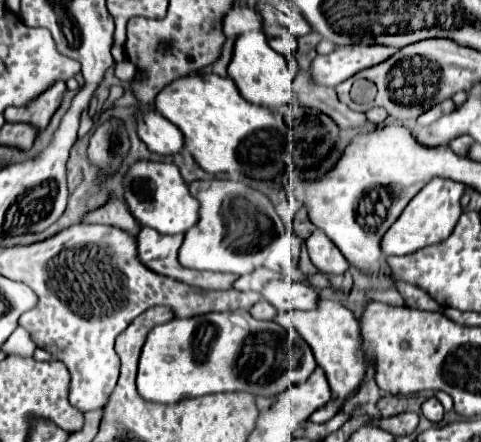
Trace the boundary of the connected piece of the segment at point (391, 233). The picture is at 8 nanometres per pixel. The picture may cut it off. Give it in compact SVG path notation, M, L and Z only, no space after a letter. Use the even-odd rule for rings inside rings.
M438 177L432 179L408 203L408 207L402 211L398 221L384 233L384 237L380 241L382 253L384 255L408 255L408 253L414 253L416 249L444 241L452 233L452 229L462 213L462 207L460 207L462 193L464 193L462 183L456 183L450 179L438 179Z

